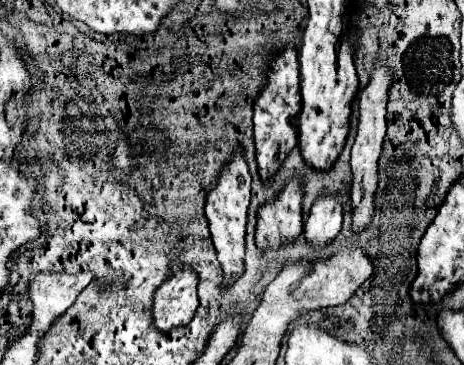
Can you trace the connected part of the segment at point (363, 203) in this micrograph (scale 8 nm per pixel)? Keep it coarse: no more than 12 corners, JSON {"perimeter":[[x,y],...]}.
{"perimeter":[[390,70],[360,94],[352,146],[352,232],[374,216]]}

